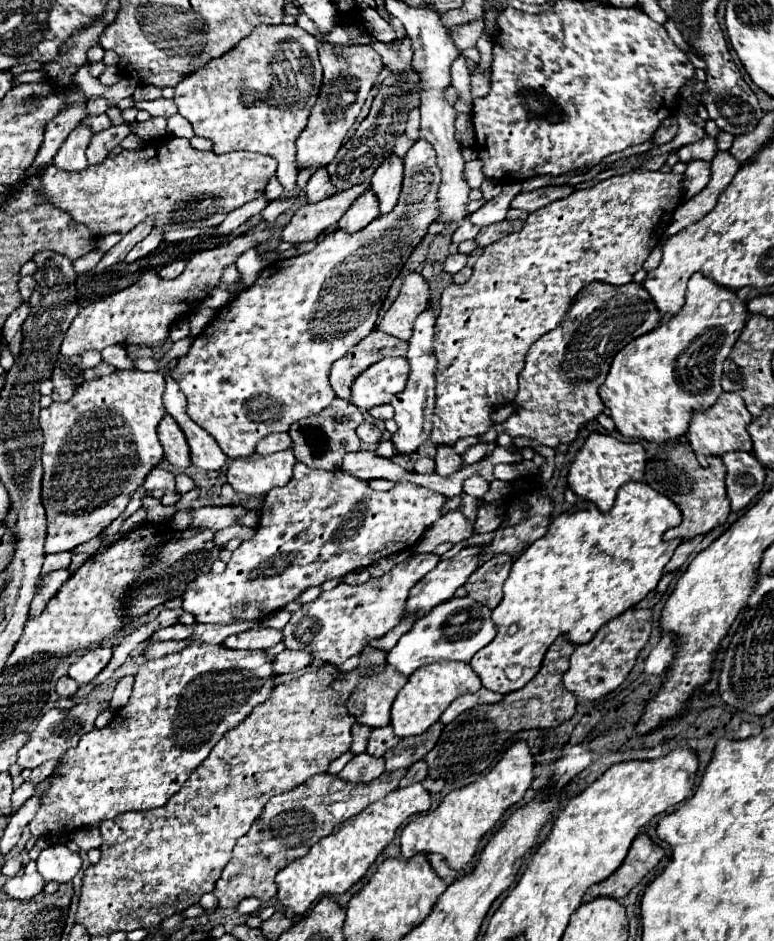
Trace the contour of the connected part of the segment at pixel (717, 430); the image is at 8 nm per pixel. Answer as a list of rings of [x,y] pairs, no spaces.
[[[725,392],[719,398],[719,402],[715,406],[711,406],[711,410],[693,414],[693,422],[689,426],[687,438],[689,438],[689,444],[691,444],[699,464],[703,468],[707,468],[707,464],[705,464],[707,456],[723,456],[727,452],[739,452],[739,450],[751,452],[751,438],[747,434],[747,426],[751,420],[753,420],[753,416],[747,412],[745,400],[739,394],[731,394],[731,392]]]

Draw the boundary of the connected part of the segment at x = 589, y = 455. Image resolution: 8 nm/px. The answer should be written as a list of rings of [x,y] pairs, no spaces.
[[[591,434],[585,446],[577,452],[575,462],[569,468],[569,488],[583,500],[593,502],[601,512],[609,512],[619,486],[627,482],[641,482],[645,474],[645,450],[639,442],[625,444],[607,434]]]

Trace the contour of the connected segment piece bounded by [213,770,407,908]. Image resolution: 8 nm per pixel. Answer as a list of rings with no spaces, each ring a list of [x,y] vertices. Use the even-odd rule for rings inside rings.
[[[407,770],[385,772],[379,778],[361,784],[343,782],[335,774],[317,774],[293,790],[273,796],[253,822],[251,830],[235,844],[233,858],[215,884],[213,894],[219,900],[219,908],[237,908],[243,898],[251,896],[265,902],[271,900],[277,894],[277,872],[281,872],[293,860],[305,856],[313,844],[329,836],[351,816],[359,814],[359,810],[365,810],[369,804],[397,790],[403,774],[407,774]]]

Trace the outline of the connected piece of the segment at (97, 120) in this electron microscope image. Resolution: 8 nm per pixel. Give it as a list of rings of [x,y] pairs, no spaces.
[[[101,114],[101,116],[87,116],[85,122],[95,130],[95,132],[101,132],[101,130],[107,130],[111,126],[111,120],[107,118],[107,114]]]

